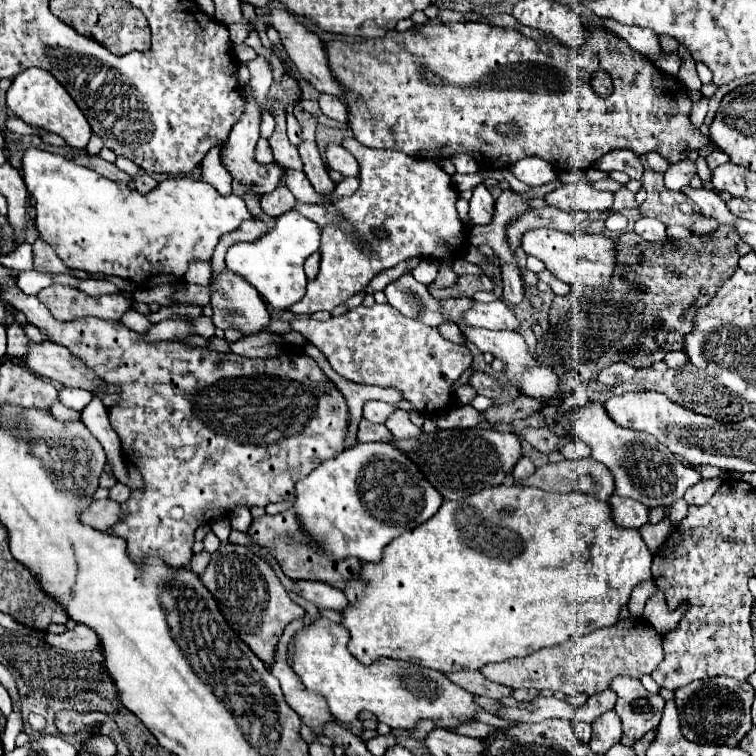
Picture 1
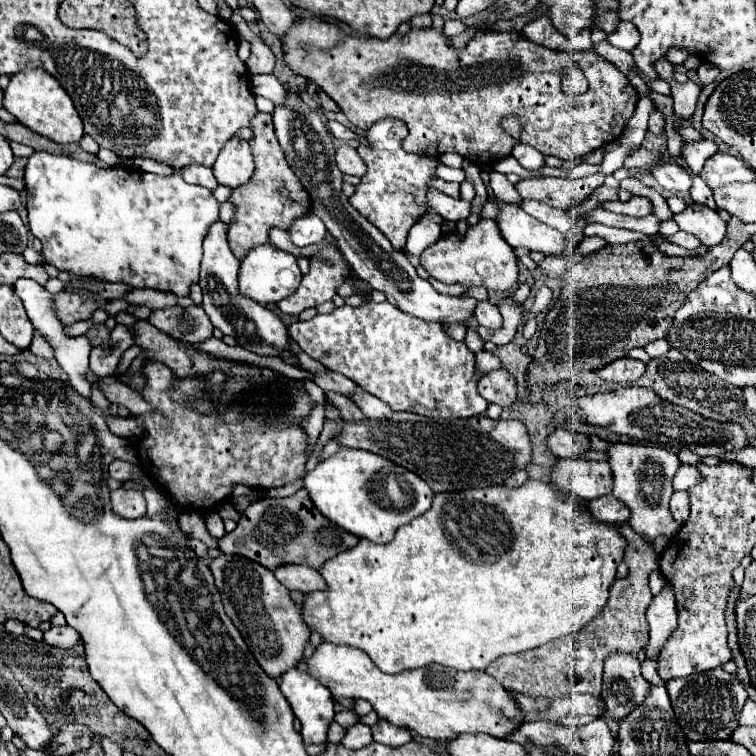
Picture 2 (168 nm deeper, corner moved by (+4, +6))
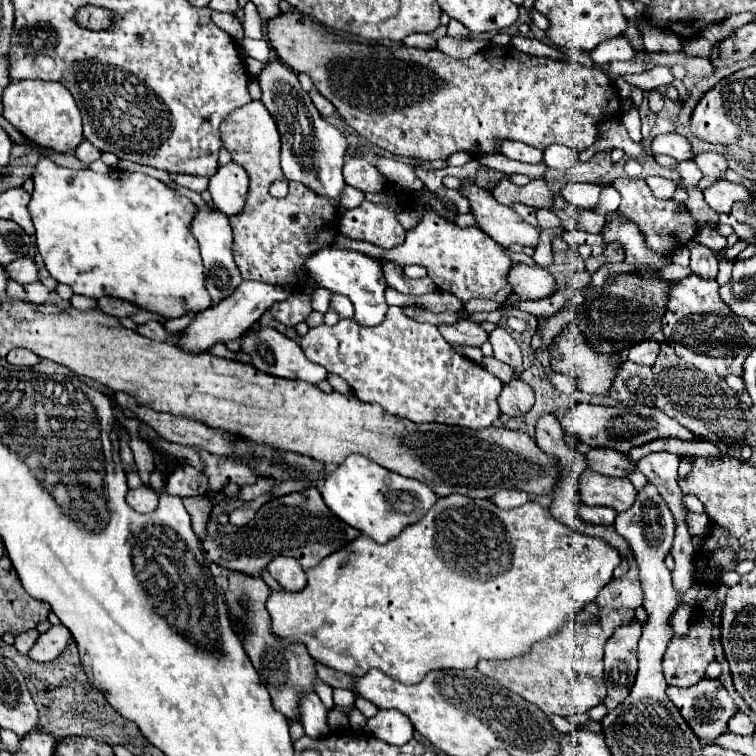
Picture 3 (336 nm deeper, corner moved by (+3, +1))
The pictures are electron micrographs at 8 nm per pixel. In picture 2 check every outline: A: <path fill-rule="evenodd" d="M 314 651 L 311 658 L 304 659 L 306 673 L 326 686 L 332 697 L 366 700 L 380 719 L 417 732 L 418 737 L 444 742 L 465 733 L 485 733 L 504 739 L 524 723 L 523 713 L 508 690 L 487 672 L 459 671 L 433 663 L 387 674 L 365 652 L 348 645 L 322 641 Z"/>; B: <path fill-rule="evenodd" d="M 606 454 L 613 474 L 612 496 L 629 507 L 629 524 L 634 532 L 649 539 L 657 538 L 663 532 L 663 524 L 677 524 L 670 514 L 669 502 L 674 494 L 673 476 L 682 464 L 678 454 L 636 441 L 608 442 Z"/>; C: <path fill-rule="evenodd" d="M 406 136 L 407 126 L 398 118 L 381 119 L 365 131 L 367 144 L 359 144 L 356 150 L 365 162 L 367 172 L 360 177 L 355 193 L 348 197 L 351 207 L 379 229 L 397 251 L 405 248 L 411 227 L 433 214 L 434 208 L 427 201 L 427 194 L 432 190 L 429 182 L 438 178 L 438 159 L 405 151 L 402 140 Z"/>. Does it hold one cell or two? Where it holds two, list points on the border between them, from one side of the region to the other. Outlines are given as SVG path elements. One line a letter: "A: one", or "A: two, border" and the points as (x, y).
A: one
B: one
C: one

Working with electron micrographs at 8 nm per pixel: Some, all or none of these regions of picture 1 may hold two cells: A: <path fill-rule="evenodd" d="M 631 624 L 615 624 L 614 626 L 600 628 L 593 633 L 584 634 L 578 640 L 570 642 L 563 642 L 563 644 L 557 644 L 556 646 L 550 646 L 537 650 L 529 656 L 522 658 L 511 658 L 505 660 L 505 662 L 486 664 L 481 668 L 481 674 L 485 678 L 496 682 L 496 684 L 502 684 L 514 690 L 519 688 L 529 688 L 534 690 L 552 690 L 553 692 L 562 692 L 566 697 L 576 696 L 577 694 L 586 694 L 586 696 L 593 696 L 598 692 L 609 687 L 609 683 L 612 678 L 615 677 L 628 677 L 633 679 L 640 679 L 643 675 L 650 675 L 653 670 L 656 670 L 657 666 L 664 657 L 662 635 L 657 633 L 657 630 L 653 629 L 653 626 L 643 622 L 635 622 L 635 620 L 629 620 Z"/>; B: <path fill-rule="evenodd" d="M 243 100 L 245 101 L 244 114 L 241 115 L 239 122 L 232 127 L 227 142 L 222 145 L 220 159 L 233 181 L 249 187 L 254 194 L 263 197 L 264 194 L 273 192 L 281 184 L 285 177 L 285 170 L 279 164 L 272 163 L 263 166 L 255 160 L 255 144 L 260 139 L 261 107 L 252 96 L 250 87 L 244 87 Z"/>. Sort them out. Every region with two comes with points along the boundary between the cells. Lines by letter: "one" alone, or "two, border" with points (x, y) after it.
A: one
B: one

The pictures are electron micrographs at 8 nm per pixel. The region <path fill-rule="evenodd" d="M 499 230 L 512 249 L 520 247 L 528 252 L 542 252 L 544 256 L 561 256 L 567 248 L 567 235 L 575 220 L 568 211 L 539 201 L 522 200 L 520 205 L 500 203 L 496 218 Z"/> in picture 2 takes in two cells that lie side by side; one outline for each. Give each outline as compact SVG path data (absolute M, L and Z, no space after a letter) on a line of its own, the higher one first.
M522 200L520 202L520 208L523 209L524 212L528 212L529 215L536 217L540 222L548 224L548 226L552 228L556 228L566 236L575 222L568 211L549 206L549 204L543 202Z
M500 203L496 220L512 249L520 247L528 252L542 252L546 257L557 257L567 248L566 235L524 212L520 205Z

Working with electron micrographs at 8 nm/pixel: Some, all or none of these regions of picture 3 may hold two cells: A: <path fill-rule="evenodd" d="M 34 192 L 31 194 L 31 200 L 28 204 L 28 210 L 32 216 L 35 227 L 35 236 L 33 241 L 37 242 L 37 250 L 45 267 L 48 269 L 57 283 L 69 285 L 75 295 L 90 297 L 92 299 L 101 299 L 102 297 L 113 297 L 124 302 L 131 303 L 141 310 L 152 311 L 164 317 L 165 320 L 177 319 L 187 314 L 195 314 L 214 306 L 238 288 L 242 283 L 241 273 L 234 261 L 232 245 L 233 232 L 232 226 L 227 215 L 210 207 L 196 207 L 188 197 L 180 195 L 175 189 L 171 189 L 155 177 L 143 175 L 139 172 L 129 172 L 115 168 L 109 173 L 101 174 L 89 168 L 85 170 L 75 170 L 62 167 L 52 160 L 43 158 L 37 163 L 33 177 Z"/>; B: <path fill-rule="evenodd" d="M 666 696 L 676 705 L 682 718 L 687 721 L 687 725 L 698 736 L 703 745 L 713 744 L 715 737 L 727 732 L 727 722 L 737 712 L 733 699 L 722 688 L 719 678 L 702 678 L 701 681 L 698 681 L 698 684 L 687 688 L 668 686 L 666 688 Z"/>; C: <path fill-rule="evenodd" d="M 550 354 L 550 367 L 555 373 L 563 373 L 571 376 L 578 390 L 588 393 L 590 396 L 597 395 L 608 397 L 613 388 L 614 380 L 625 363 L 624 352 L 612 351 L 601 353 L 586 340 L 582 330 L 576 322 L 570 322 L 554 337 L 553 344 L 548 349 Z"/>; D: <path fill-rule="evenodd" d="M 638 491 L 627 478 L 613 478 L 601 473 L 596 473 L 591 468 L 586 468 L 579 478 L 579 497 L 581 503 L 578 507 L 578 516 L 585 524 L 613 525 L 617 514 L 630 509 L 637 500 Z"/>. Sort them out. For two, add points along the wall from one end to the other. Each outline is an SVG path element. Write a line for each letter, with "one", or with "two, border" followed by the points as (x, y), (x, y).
A: two, border (196, 207), (189, 224), (189, 230), (198, 245), (202, 259), (205, 288), (211, 305)
B: one
C: one
D: two, border (581, 502), (589, 505), (606, 506), (611, 508), (616, 514)

